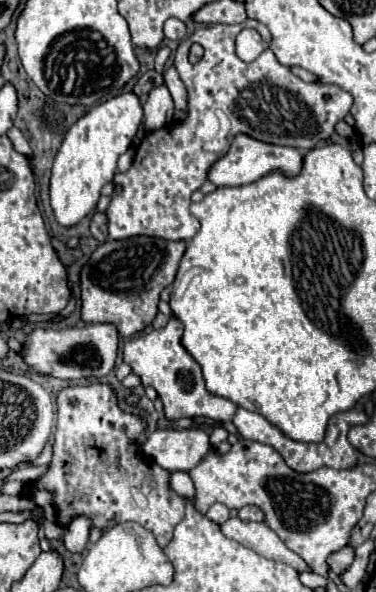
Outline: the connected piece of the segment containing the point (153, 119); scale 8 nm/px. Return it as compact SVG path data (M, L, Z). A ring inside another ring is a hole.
M166 84L156 86L148 92L146 104L144 104L144 126L146 132L160 130L162 126L168 126L174 116L174 102L166 88Z

